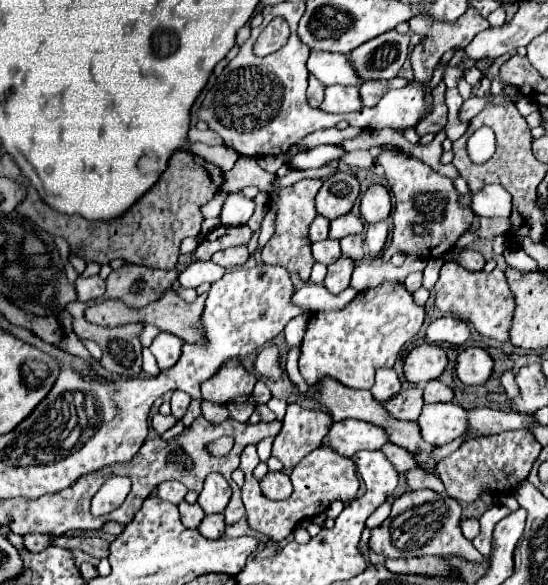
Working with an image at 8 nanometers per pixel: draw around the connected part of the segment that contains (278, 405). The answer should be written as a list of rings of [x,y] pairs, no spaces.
[[[272,397],[272,399],[266,403],[266,407],[268,407],[272,413],[276,413],[276,419],[278,419],[278,421],[284,419],[284,413],[286,413],[286,401],[284,401],[284,399]]]

